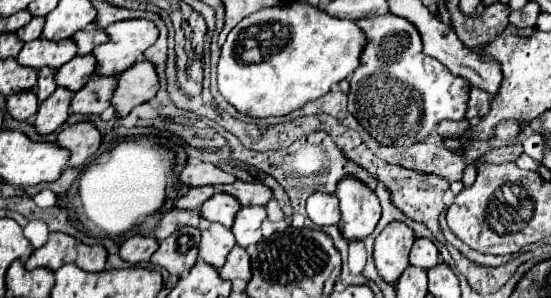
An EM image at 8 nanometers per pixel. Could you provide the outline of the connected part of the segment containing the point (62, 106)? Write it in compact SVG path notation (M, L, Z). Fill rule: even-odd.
M59 86L45 102L41 102L39 112L37 112L37 120L35 120L39 134L43 134L43 136L51 134L67 120L71 98L73 98L73 92Z

